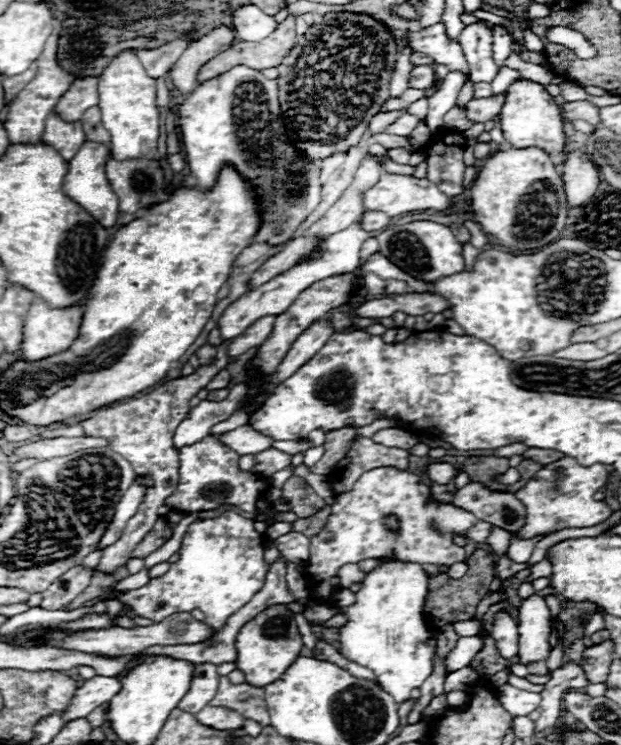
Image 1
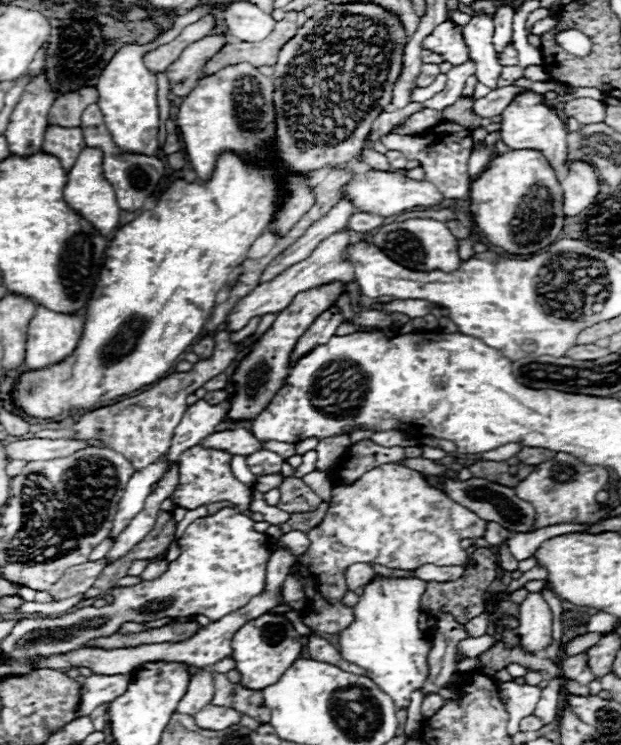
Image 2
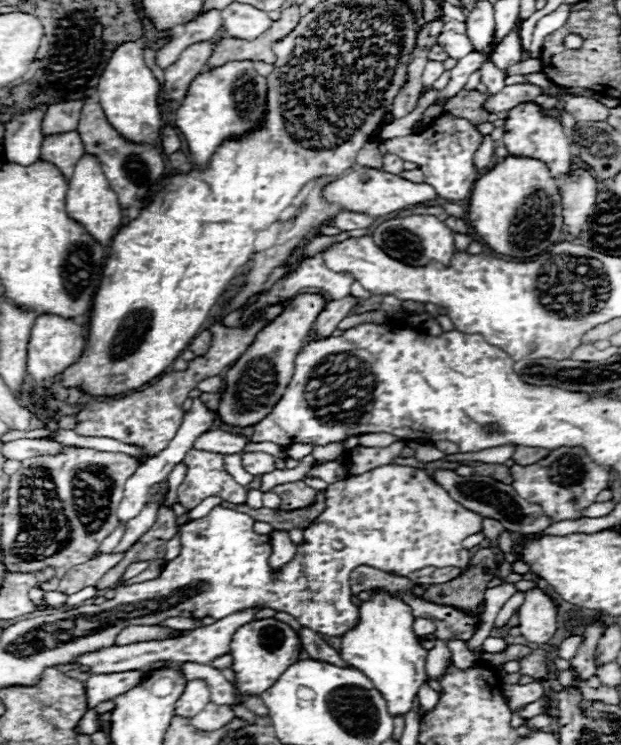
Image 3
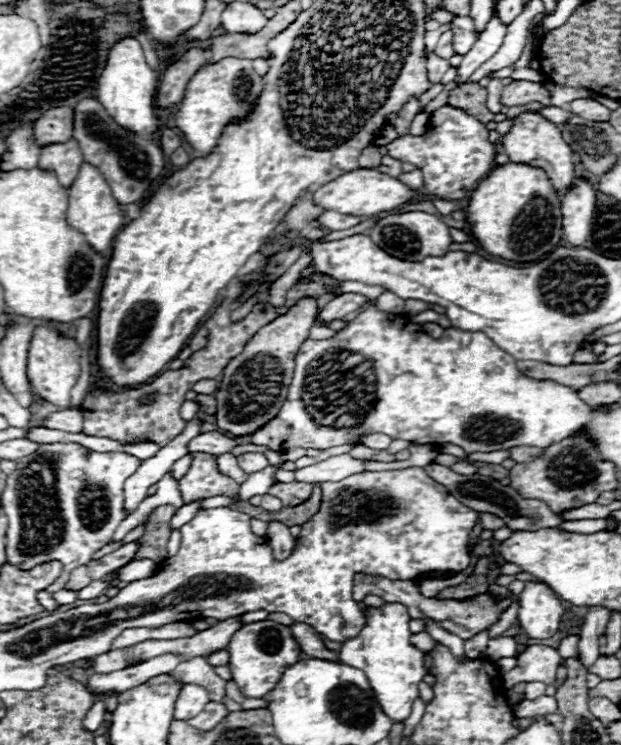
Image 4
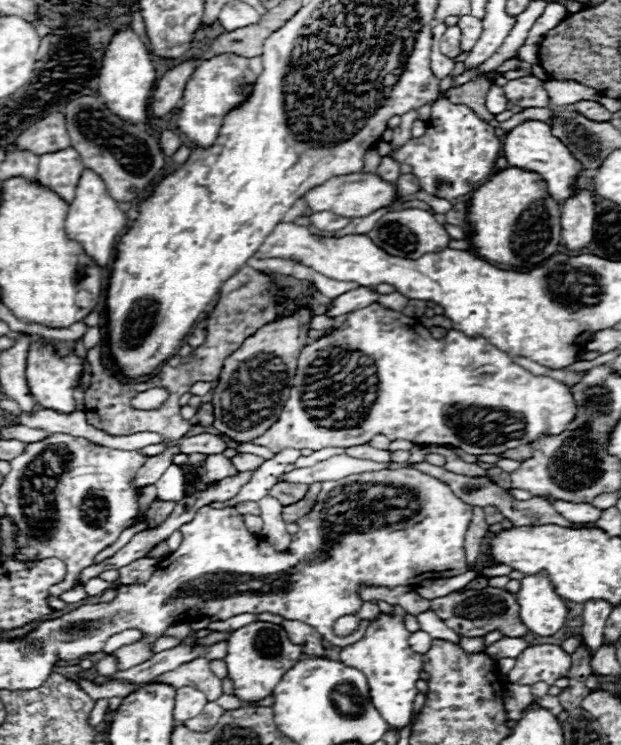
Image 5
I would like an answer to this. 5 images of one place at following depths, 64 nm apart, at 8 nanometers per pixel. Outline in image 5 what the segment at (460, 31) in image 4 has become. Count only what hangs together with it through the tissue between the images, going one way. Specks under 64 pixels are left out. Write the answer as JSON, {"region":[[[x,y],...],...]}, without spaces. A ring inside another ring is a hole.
{"region":[[[468,14],[468,16],[462,16],[456,26],[462,30],[462,38],[460,38],[462,52],[468,52],[478,42],[478,36],[482,32],[482,20]]]}

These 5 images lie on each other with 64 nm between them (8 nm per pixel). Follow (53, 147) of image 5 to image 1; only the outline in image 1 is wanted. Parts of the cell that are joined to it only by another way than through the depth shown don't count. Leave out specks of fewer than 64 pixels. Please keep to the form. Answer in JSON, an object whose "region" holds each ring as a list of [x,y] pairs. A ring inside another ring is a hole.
{"region":[[[86,76],[86,78],[78,78],[70,86],[66,96],[58,100],[56,112],[64,120],[80,120],[84,110],[96,104],[98,104],[98,76]]]}

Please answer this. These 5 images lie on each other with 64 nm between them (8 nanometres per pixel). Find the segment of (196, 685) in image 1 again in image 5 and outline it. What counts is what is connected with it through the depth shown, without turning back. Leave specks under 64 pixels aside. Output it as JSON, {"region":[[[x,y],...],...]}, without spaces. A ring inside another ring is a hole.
{"region":[[[178,688],[176,690],[176,706],[174,706],[174,720],[184,722],[188,718],[194,718],[202,712],[202,708],[208,704],[206,694],[198,688]]]}

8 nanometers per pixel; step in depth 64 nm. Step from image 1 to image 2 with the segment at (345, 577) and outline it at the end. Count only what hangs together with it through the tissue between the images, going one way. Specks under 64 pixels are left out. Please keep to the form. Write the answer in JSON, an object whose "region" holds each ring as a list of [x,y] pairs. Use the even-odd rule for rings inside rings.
{"region":[[[352,564],[346,568],[346,586],[350,590],[368,584],[374,578],[374,570],[368,564]]]}

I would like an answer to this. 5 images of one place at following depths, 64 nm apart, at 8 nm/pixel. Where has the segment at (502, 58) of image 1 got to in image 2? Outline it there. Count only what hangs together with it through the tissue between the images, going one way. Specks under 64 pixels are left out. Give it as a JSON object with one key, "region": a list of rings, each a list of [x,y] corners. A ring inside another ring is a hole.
{"region":[[[510,4],[500,6],[494,16],[494,48],[498,54],[512,42],[512,16],[514,8]]]}

